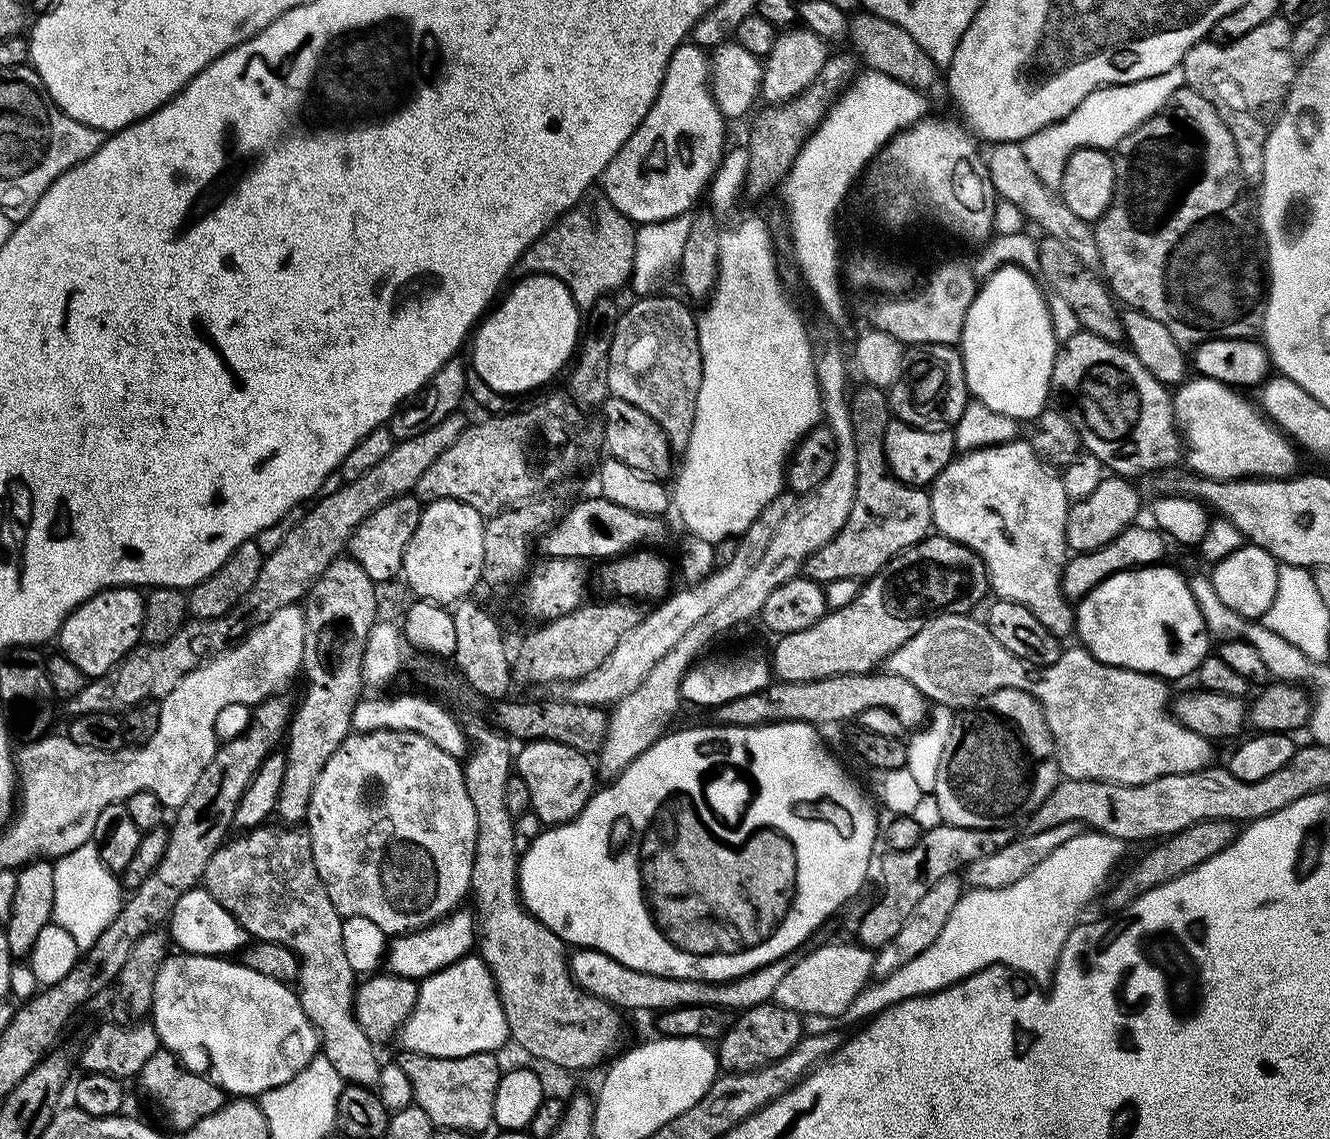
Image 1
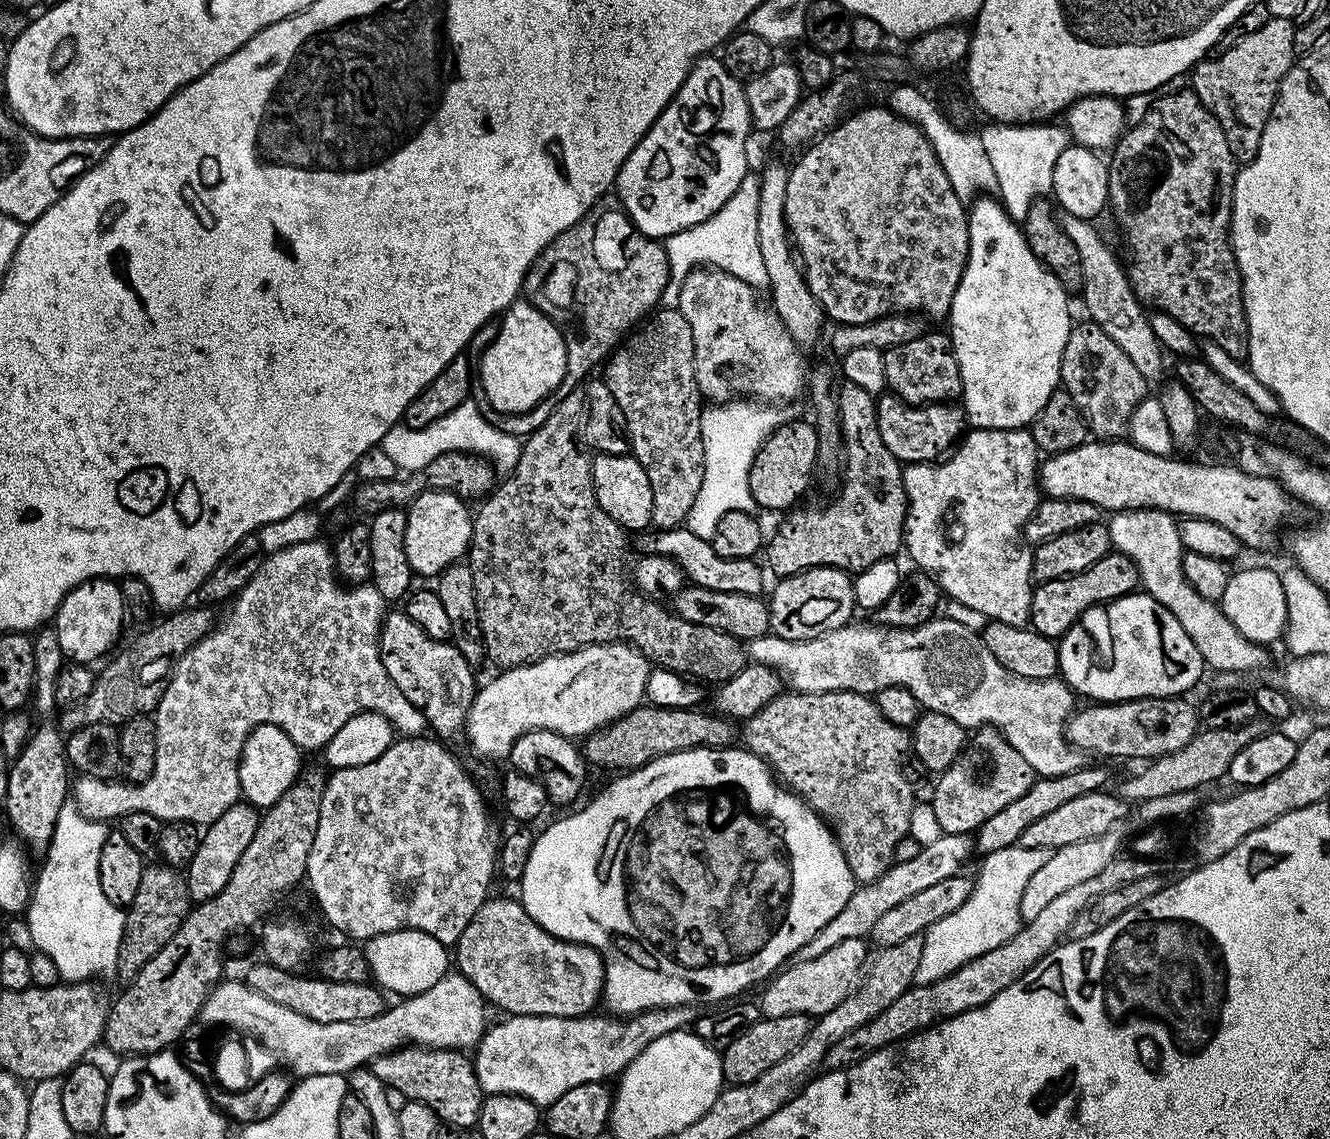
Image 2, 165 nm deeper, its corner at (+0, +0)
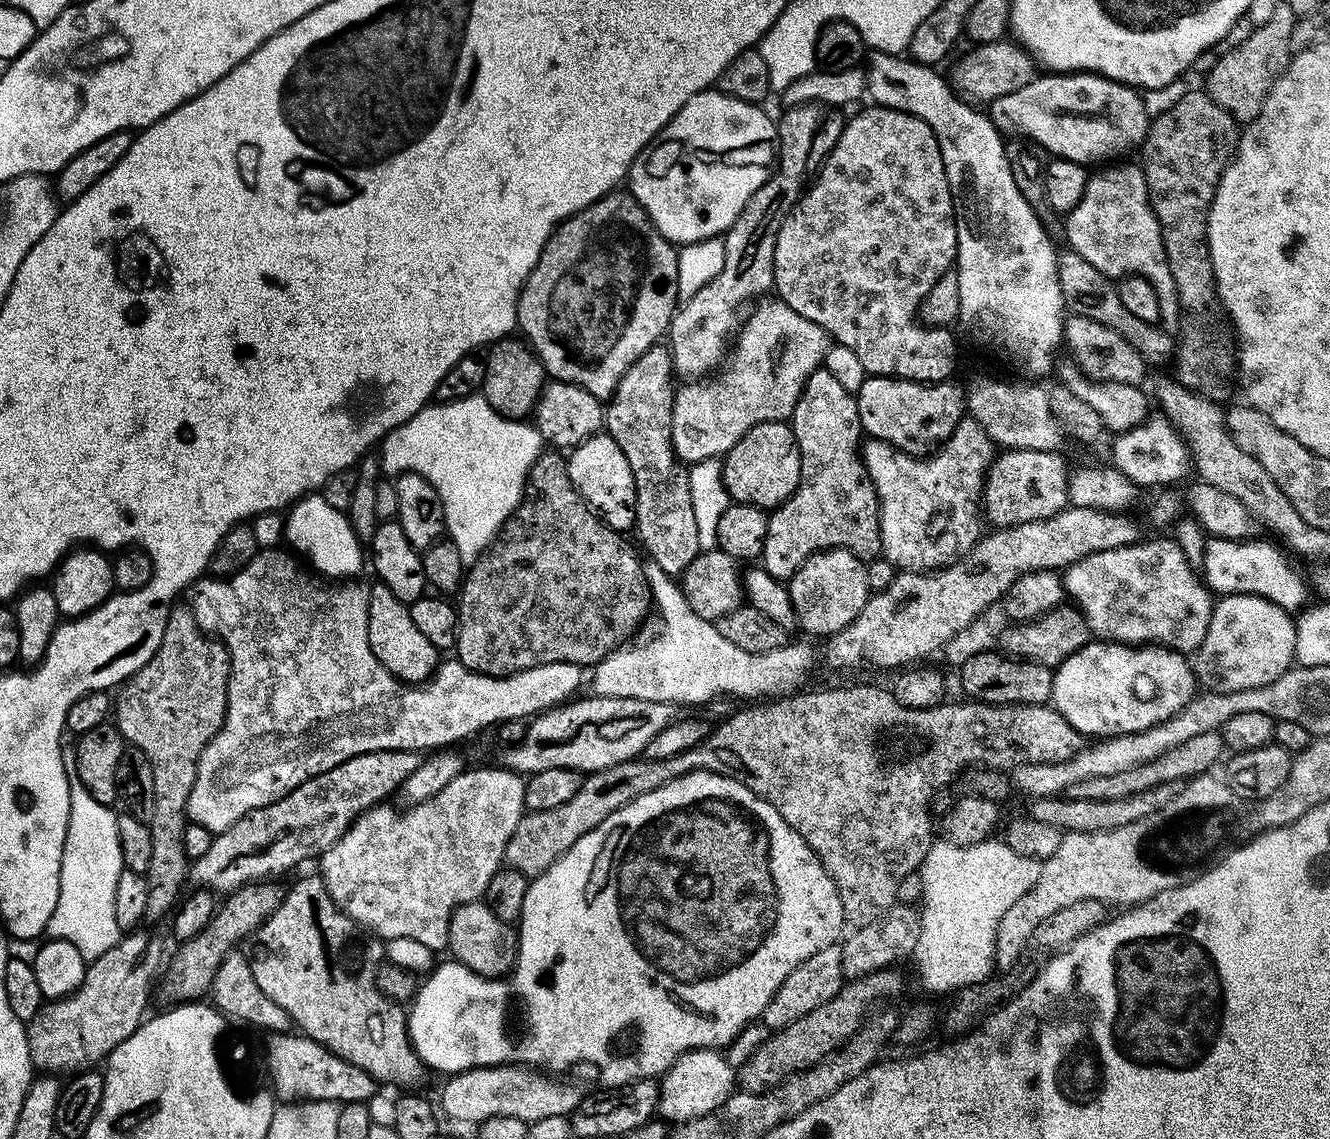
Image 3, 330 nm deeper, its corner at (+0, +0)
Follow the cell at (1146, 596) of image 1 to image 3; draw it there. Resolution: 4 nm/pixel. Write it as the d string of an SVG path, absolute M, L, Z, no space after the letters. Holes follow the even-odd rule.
M1090 642L1054 669L1050 704L1085 738L1107 738L1166 722L1197 692L1196 674L1185 653L1159 646Z

